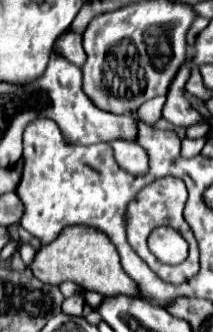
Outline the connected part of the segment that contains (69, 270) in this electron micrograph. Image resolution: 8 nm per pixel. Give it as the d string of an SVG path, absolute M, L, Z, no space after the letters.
M68 226L62 230L62 234L48 246L42 246L36 252L36 260L30 266L36 278L48 284L62 284L66 280L76 282L84 286L86 290L94 290L102 294L104 298L110 296L130 296L130 298L142 298L138 284L122 270L120 254L116 246L108 240L108 236L100 234L98 230L88 230L86 226Z

